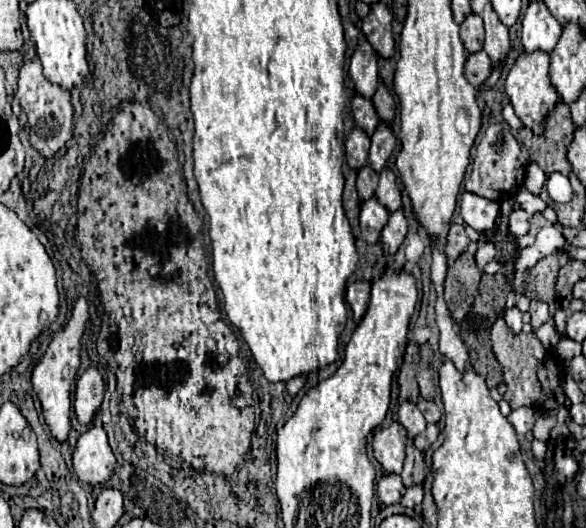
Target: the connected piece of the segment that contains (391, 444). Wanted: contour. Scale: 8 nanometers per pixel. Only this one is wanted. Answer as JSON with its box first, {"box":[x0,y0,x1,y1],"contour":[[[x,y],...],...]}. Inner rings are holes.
{"box":[372,423,406,473],"contour":[[[400,423],[378,429],[372,441],[374,457],[382,465],[384,473],[402,473],[404,449],[406,449],[406,429]]]}

